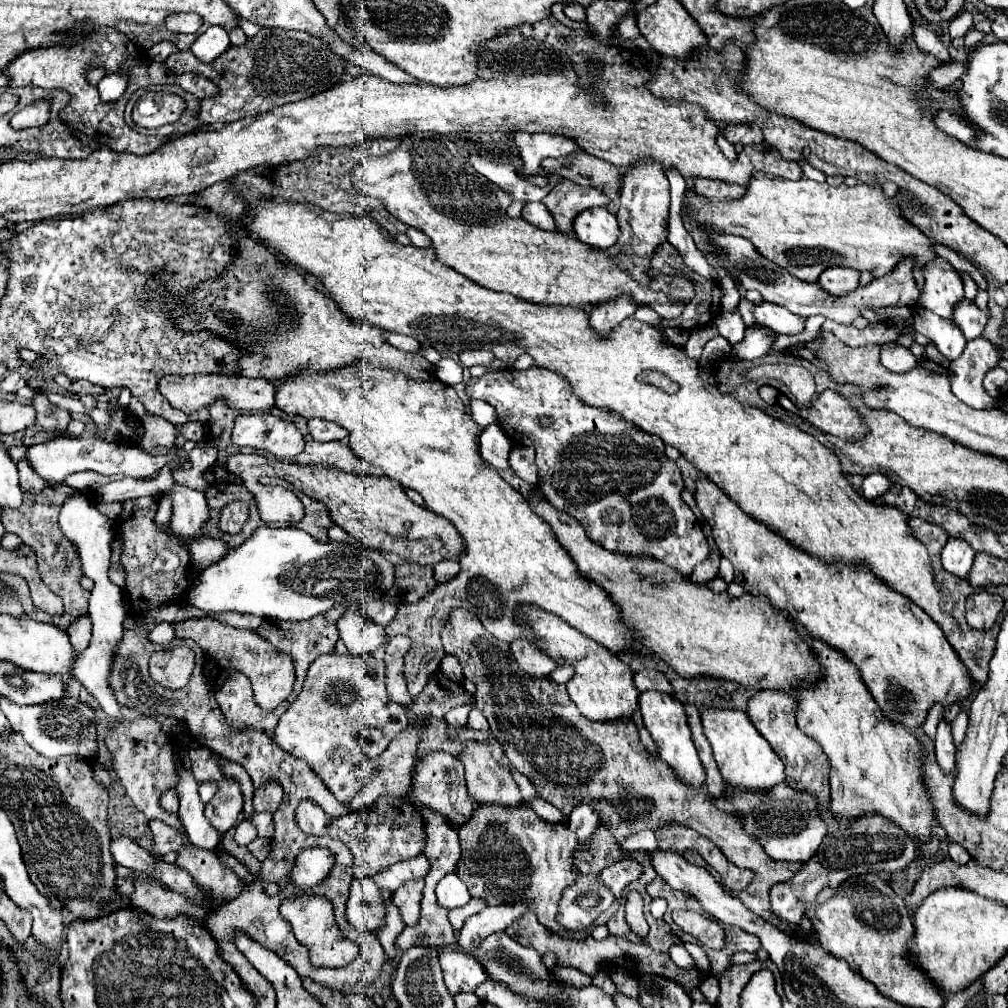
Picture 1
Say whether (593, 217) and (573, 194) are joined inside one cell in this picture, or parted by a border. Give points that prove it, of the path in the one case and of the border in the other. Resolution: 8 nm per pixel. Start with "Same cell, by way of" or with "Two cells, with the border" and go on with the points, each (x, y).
Two cells, with the border (575, 235), (573, 223), (576, 219), (576, 216), (578, 216), (580, 212), (583, 212), (588, 208), (610, 206)

